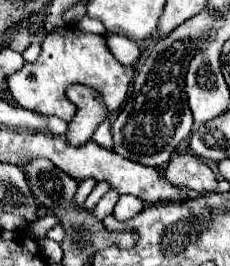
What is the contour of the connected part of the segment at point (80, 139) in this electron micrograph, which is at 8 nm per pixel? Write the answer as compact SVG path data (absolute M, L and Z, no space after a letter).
M84 85L68 87L68 99L76 105L76 115L70 123L66 139L72 145L84 145L92 137L96 127L106 119L108 109L100 93Z

